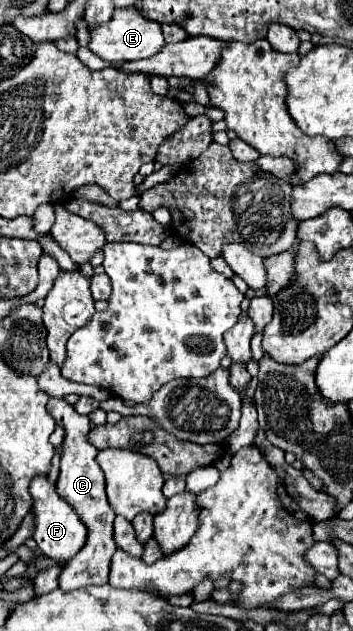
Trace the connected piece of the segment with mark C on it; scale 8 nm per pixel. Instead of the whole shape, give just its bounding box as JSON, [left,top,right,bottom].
[48,399,116,593]

